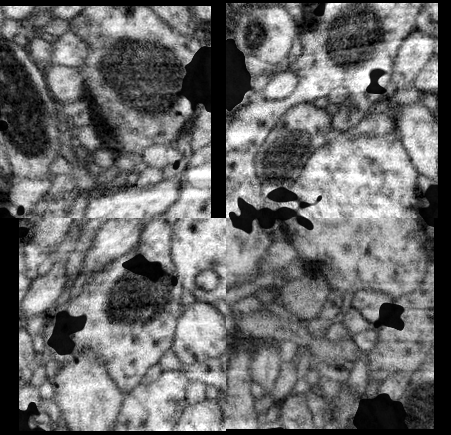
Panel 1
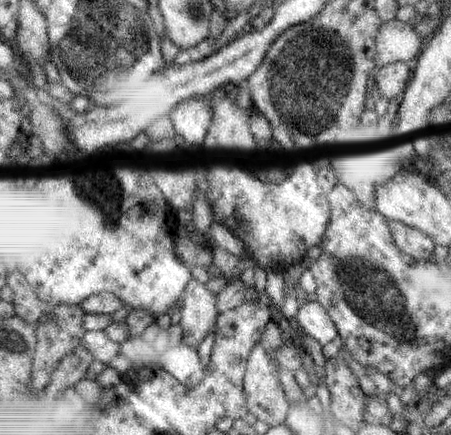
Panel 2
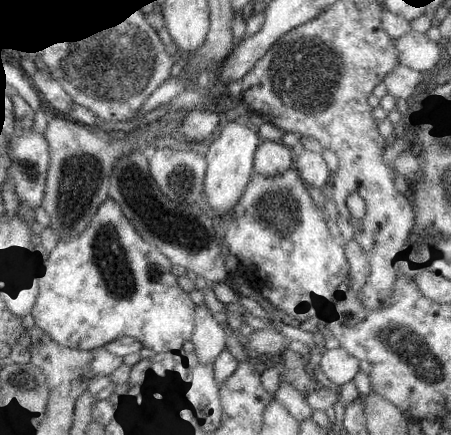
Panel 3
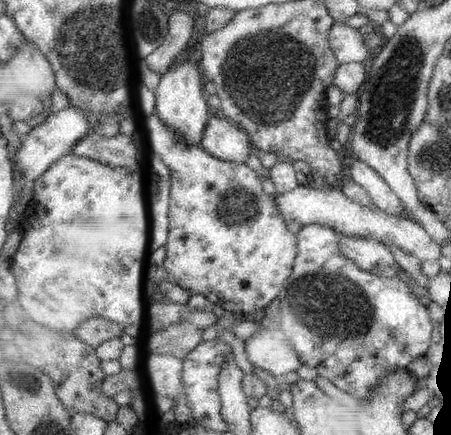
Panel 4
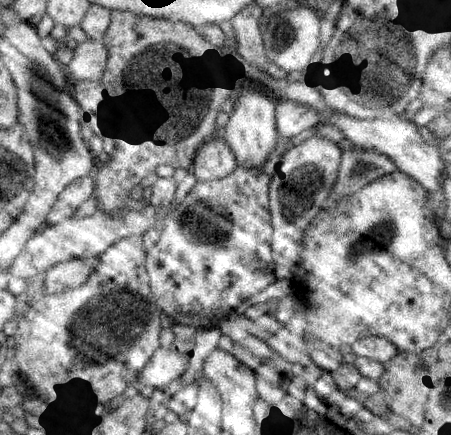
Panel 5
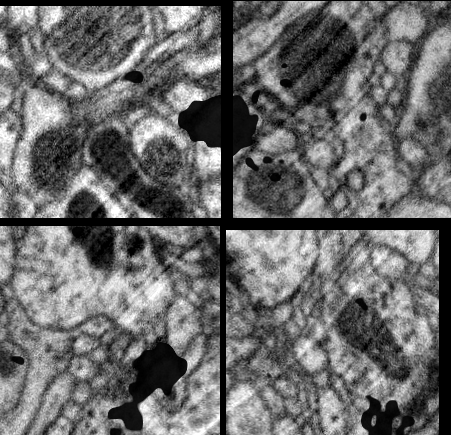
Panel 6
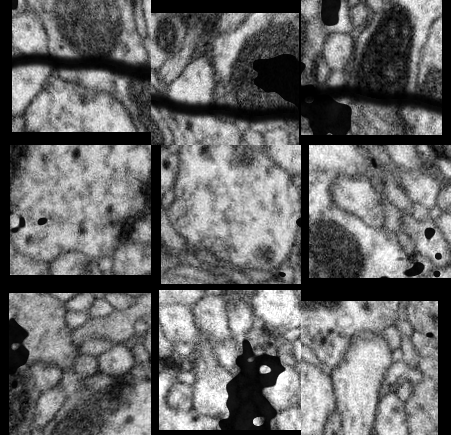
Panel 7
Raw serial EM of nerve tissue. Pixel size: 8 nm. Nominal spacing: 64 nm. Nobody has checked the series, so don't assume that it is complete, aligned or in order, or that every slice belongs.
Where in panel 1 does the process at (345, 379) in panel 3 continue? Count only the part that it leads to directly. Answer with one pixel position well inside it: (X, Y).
(197, 336)

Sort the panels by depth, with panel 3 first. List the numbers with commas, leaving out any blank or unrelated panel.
3, 6, 2, 5, 4, 7, 1

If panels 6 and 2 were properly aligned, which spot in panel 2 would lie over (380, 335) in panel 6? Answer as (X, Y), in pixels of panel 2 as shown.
(401, 314)

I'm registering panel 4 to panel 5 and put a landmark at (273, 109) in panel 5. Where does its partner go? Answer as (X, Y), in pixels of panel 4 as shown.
(159, 93)

